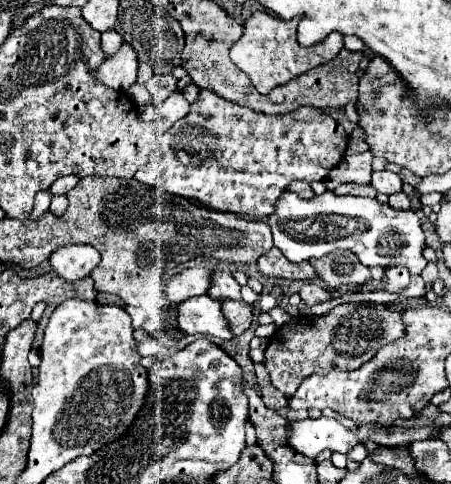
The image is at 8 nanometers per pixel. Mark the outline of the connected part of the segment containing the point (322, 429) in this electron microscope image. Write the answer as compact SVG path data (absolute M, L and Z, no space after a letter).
M304 419L288 423L286 433L289 445L298 453L313 460L324 450L348 454L356 445L366 445L372 433L392 435L392 425L382 423L362 423L355 432L350 432L336 419Z

